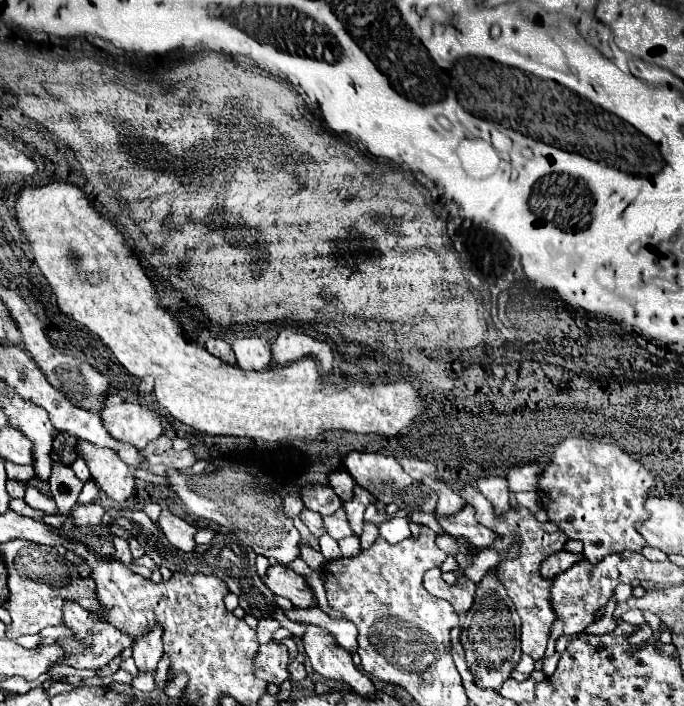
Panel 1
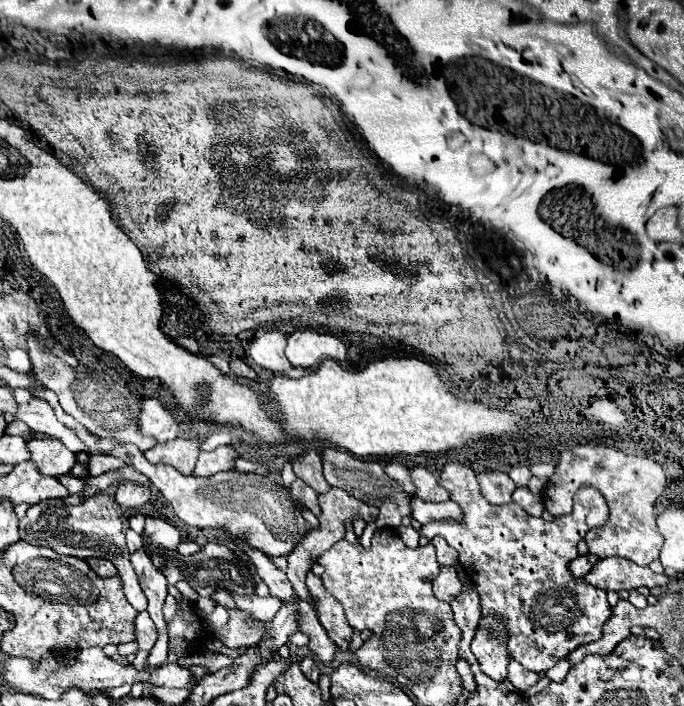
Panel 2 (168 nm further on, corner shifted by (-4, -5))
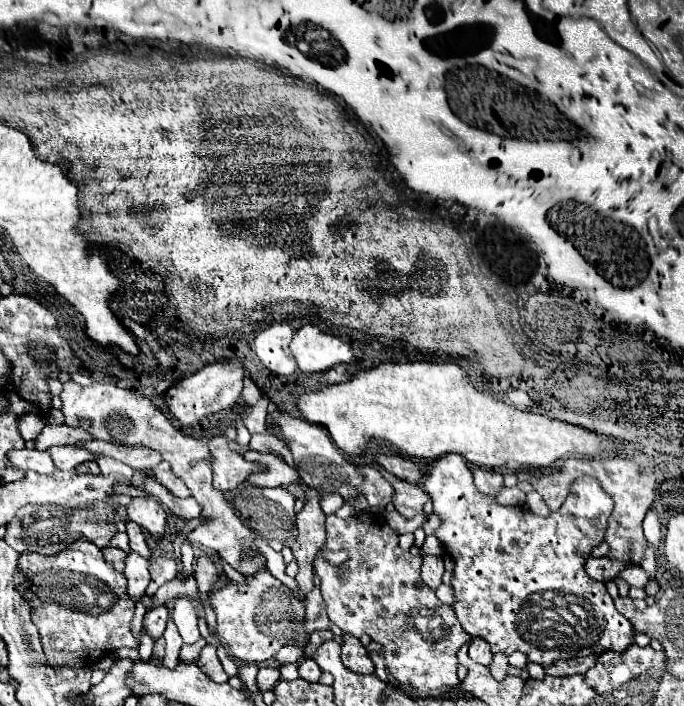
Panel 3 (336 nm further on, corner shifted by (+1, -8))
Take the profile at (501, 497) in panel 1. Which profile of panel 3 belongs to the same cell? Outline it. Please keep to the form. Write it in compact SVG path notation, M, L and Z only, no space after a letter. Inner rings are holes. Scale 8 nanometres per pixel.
M477 468L473 472L473 478L475 478L477 490L489 498L495 498L503 490L503 476L499 472Z

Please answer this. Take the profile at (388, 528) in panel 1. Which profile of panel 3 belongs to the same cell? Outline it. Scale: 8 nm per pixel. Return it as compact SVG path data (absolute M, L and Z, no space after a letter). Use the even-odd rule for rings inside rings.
M445 454L439 458L427 476L423 490L431 496L433 514L439 516L441 524L435 536L455 560L455 604L453 610L469 636L485 638L491 652L513 654L521 650L531 662L551 666L555 660L581 658L593 652L615 650L621 652L633 644L633 628L623 614L613 606L603 582L597 582L585 574L585 560L589 550L603 542L607 520L613 510L613 500L595 478L577 478L569 490L567 500L549 518L535 516L527 508L501 506L495 500L485 500L473 486L473 476L467 462L459 454Z

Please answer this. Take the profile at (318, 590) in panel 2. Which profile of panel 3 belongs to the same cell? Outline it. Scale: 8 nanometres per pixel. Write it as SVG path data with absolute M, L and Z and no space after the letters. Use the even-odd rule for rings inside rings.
M343 634L343 644L341 644L341 660L343 664L359 674L373 674L375 666L373 660L369 658L365 646L359 642L359 638L351 638L351 634Z

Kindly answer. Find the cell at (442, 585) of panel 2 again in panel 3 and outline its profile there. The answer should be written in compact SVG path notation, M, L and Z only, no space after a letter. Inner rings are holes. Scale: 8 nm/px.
M420 549L420 555L425 558L421 568L423 582L425 582L431 590L437 590L437 588L441 586L441 582L443 582L441 578L443 578L443 572L445 572L445 568L443 568L443 558L441 558L441 556L427 556L422 549Z

